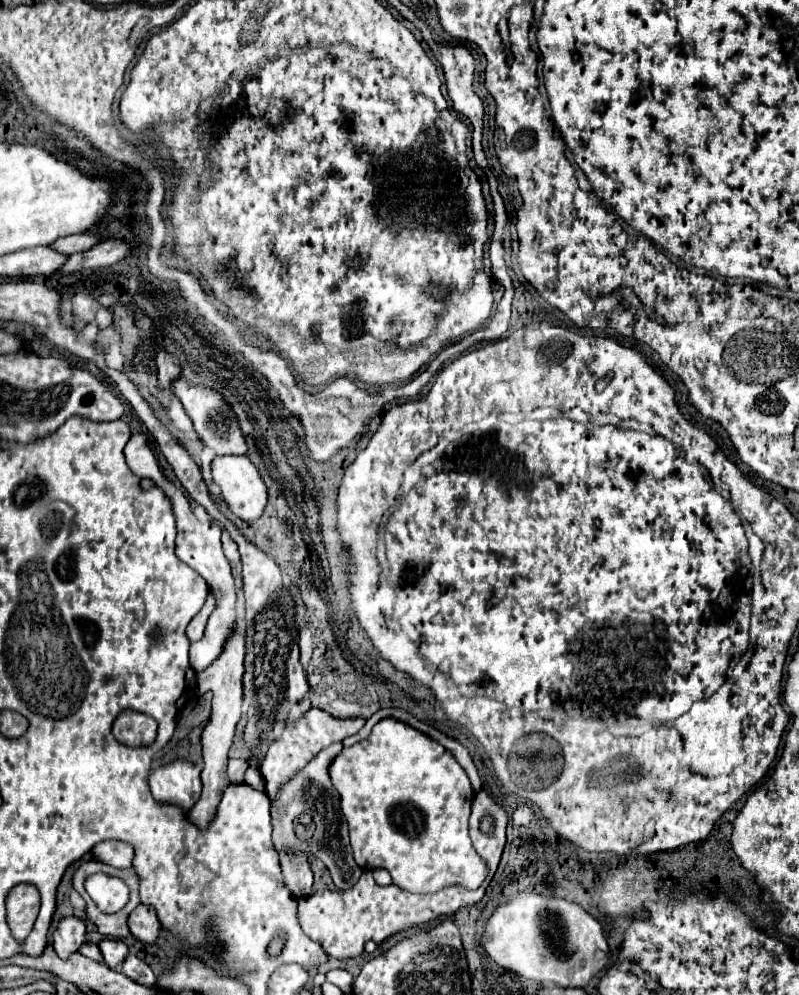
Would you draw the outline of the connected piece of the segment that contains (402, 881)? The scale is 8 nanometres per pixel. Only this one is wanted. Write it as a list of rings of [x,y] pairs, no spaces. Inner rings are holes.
[[[382,719],[380,723],[374,725],[372,733],[368,739],[352,745],[352,747],[344,747],[344,751],[334,759],[334,763],[330,765],[330,777],[334,787],[340,793],[340,803],[342,803],[342,811],[344,817],[348,819],[350,845],[354,851],[354,859],[362,869],[376,869],[382,867],[392,875],[392,883],[410,891],[410,893],[432,893],[432,891],[440,891],[448,885],[462,885],[466,889],[476,889],[480,887],[480,883],[486,877],[486,863],[476,855],[472,841],[468,837],[468,817],[470,817],[470,805],[472,805],[472,787],[470,787],[470,779],[464,773],[464,769],[456,763],[456,759],[452,757],[450,751],[446,751],[442,745],[438,745],[436,741],[432,741],[430,737],[426,737],[424,733],[412,729],[410,725],[396,721],[396,719]]]

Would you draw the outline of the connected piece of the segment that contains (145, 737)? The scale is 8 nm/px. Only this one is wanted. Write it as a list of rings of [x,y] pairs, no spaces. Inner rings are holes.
[[[126,709],[116,717],[112,735],[124,745],[148,745],[156,737],[156,721],[150,715]]]

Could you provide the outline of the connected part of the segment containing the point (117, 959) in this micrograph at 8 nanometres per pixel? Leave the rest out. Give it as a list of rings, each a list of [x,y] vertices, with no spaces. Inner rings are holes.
[[[106,937],[98,943],[98,947],[100,947],[100,953],[102,953],[102,957],[110,969],[116,969],[124,961],[124,957],[128,955],[128,947],[120,939],[108,939]]]

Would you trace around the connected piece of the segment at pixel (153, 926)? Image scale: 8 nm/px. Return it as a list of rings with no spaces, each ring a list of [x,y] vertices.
[[[138,905],[128,917],[128,927],[131,934],[144,944],[155,944],[162,931],[156,911],[150,905]]]

